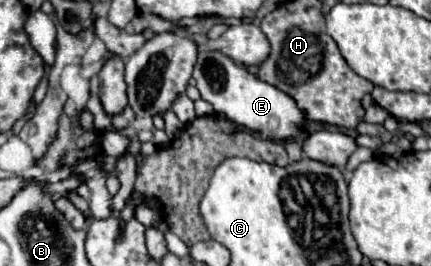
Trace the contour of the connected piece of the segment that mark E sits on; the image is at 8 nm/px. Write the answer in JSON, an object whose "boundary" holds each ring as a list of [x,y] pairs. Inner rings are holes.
{"boundary":[[[198,48],[198,60],[192,78],[196,80],[196,88],[200,90],[202,100],[210,102],[216,112],[226,114],[232,122],[244,124],[246,128],[260,132],[264,140],[280,142],[290,136],[294,138],[306,136],[304,132],[300,132],[304,124],[304,114],[298,110],[296,102],[288,94],[280,92],[278,88],[252,76],[246,68],[242,68],[222,52]]]}

